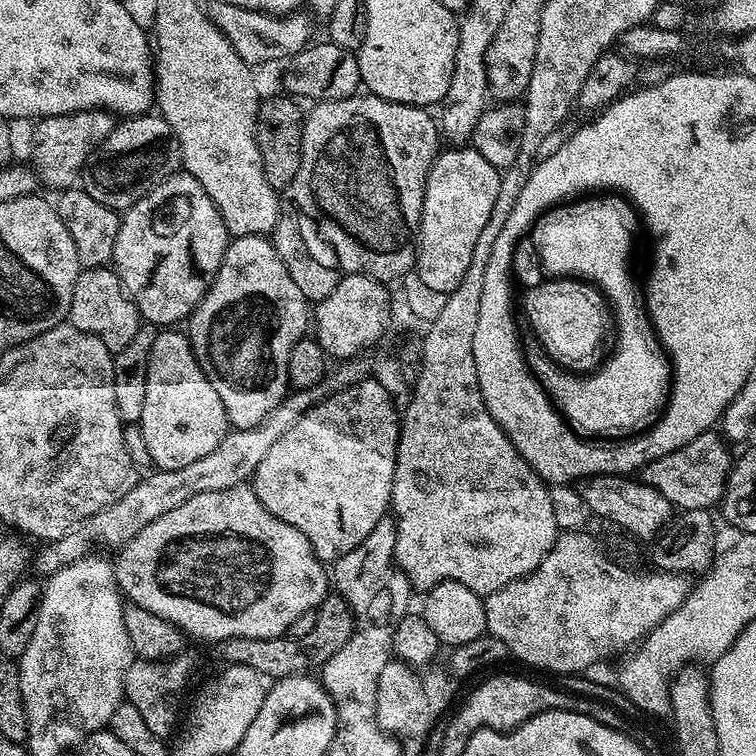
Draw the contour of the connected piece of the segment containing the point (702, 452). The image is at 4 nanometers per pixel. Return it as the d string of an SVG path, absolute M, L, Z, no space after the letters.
M712 430L703 432L686 446L660 456L648 464L647 481L658 490L658 494L662 494L662 498L666 498L677 509L711 509L724 499L724 487L728 481L728 473L732 471L734 456L733 453L728 453L729 445L725 437L720 434L715 436L714 433Z

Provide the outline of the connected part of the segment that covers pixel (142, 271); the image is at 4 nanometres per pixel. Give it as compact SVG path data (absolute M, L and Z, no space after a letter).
M177 170L173 176L165 175L159 182L135 200L119 217L116 245L112 251L114 271L120 277L124 288L131 296L141 317L152 326L176 326L187 321L200 299L208 292L208 286L216 277L224 252L228 249L230 237L226 226L216 209L216 203L190 173Z

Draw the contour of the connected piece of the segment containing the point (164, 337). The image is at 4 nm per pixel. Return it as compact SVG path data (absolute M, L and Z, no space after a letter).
M160 330L156 333L148 363L146 402L142 406L139 422L152 463L160 470L182 470L182 466L190 466L190 462L206 458L206 454L222 443L230 431L226 406L222 406L218 390L214 390L210 378L206 378L187 335L183 331L176 331L180 330Z

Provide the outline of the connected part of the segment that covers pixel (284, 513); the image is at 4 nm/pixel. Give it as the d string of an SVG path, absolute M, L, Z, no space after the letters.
M372 378L372 380L360 380L357 384L352 384L349 388L334 393L333 396L325 395L308 411L303 412L294 422L294 426L290 426L290 430L286 430L286 434L282 434L282 438L278 438L278 442L274 442L274 446L270 446L266 458L262 458L262 462L258 462L254 487L256 497L260 499L262 506L266 506L266 510L270 510L270 514L274 514L282 522L286 522L302 534L306 534L306 538L312 543L316 555L325 562L335 562L340 556L354 550L374 530L378 522L386 516L392 503L392 475L396 473L396 448L400 444L402 416L398 408L396 412L396 404L392 401L392 396L388 391L389 389L381 384L379 379Z

